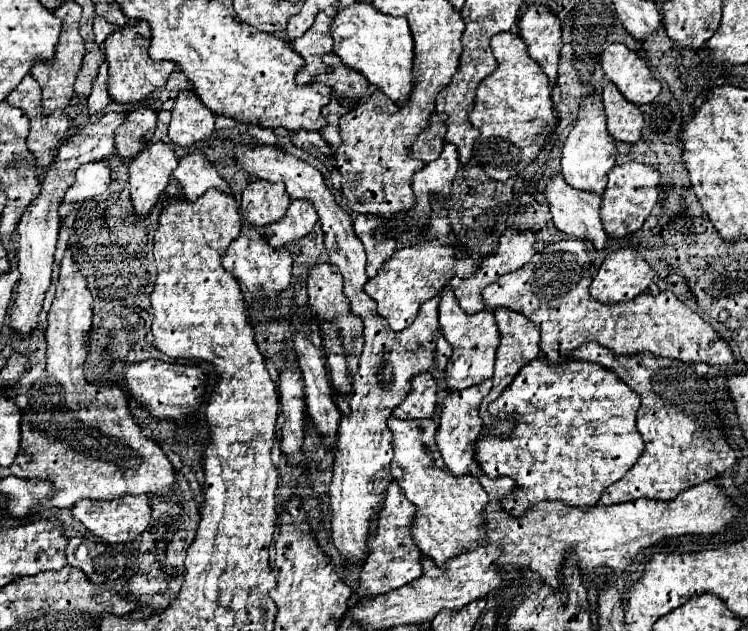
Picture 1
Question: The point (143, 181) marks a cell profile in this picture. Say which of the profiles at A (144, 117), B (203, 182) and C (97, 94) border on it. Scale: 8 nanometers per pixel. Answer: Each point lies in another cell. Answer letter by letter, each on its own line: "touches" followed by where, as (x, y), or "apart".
A: touches (138, 152)
B: touches (176, 166)
C: apart

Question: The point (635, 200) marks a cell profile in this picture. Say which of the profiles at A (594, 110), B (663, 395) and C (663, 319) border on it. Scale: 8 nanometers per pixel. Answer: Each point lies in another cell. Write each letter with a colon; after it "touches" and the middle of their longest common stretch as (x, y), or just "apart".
A: touches (606, 179)
B: apart
C: apart

